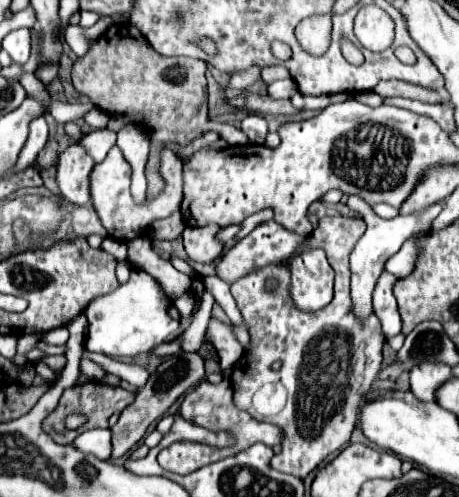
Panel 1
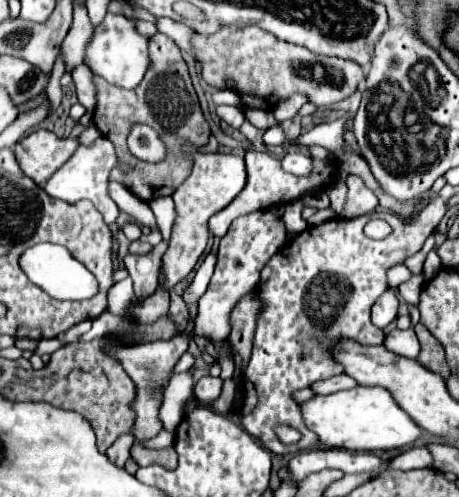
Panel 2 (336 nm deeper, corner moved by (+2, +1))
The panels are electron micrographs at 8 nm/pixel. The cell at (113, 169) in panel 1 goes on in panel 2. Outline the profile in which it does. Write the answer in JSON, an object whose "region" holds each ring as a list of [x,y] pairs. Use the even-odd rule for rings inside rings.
{"region":[[[100,137],[92,145],[80,145],[76,149],[74,157],[70,157],[70,163],[62,165],[62,169],[58,169],[58,173],[54,173],[54,177],[50,177],[50,181],[46,183],[44,189],[46,189],[46,193],[50,193],[50,197],[58,197],[58,199],[62,199],[66,203],[78,203],[82,199],[92,201],[94,207],[102,213],[106,225],[112,225],[112,223],[116,223],[120,211],[118,211],[116,203],[110,199],[110,195],[108,195],[108,175],[118,165],[126,173],[132,171],[130,165],[118,161],[114,145],[110,141],[106,141],[106,137]]]}

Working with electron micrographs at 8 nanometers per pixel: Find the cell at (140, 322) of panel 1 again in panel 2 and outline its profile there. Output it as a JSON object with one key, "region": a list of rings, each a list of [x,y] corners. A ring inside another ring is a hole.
{"region":[[[158,197],[158,201],[150,201],[150,209],[156,215],[162,239],[170,241],[172,225],[174,225],[174,219],[176,219],[176,207],[174,207],[172,197]]]}

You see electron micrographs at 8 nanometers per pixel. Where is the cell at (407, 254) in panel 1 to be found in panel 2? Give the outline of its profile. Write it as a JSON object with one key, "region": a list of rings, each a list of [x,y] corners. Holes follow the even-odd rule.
{"region":[[[430,251],[430,253],[428,253],[428,257],[426,257],[426,261],[424,261],[426,281],[428,281],[428,279],[432,279],[432,277],[440,271],[440,267],[442,267],[442,261],[438,261],[438,255],[436,255],[434,251]]]}

